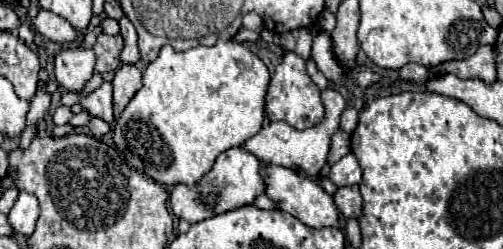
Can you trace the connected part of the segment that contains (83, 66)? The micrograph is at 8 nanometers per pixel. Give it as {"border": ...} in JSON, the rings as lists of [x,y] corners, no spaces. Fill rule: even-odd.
{"border":[[[66,48],[62,50],[54,60],[54,74],[62,88],[70,92],[84,90],[86,82],[94,74],[94,52],[92,50],[78,50],[78,48]]]}

